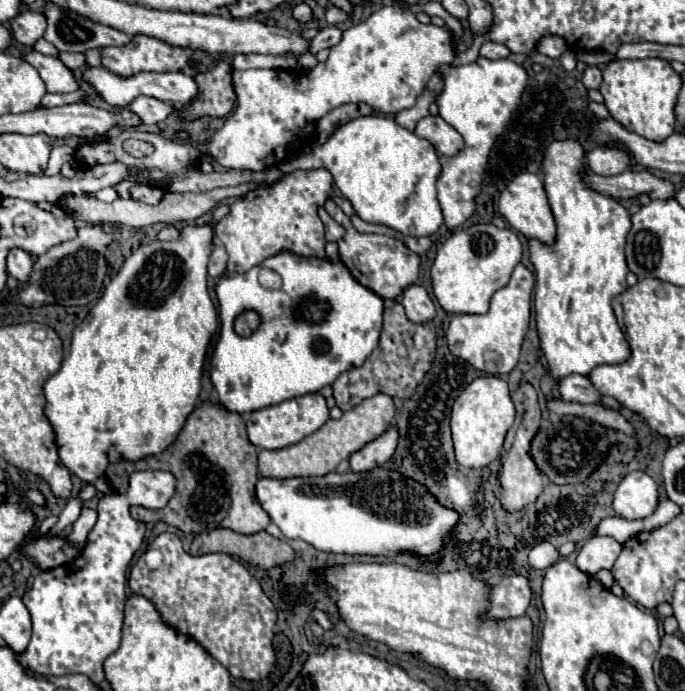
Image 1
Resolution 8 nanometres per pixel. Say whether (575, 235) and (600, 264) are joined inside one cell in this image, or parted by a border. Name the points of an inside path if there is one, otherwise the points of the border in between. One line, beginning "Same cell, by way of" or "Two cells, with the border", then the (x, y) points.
Same cell, by way of (589, 246)

